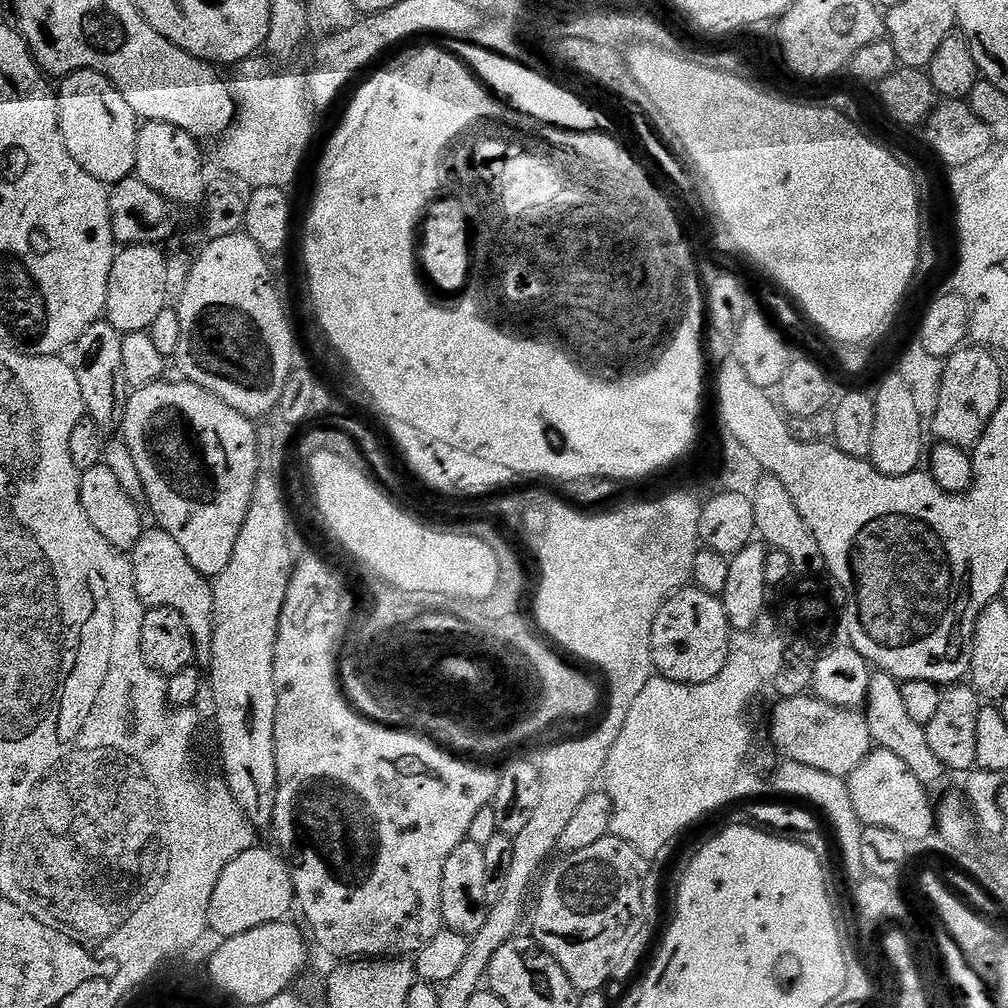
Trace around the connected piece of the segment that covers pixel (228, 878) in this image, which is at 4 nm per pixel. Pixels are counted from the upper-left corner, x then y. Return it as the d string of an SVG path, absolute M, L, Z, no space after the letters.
M257 846L238 854L238 858L222 870L222 878L218 878L218 886L214 886L214 898L210 898L208 927L220 938L246 934L258 926L281 923L295 904L296 891L287 860L279 851Z

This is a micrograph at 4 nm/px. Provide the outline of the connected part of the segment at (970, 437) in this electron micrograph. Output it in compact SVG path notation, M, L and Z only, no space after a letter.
M979 346L961 347L947 357L945 363L937 411L930 421L930 430L947 445L970 448L983 439L990 418L1004 399L1004 370L990 351Z

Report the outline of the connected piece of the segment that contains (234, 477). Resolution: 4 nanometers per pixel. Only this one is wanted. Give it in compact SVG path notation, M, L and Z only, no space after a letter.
M161 378L155 384L135 389L129 395L128 405L124 411L122 439L127 444L130 454L134 454L138 474L142 474L142 486L146 486L146 506L147 509L149 507L152 510L152 516L156 519L153 521L162 531L170 534L170 538L174 538L174 542L178 542L178 546L182 546L182 551L186 553L186 558L190 558L190 566L194 566L194 570L198 570L202 575L209 578L215 578L222 574L222 570L226 570L226 566L230 562L230 554L234 554L234 542L242 530L244 519L252 505L252 495L256 493L256 477L260 474L258 428L247 416L243 416L241 412L234 410L234 406L226 406L226 402L222 402L222 398L210 394L202 386L183 378L168 379Z

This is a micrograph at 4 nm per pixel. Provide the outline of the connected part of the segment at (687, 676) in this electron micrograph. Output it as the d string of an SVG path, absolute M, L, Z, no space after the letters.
M681 590L664 603L658 618L654 618L652 668L674 682L710 682L710 678L718 678L718 674L722 674L722 666L726 666L728 661L728 636L728 615L721 597L699 590Z

